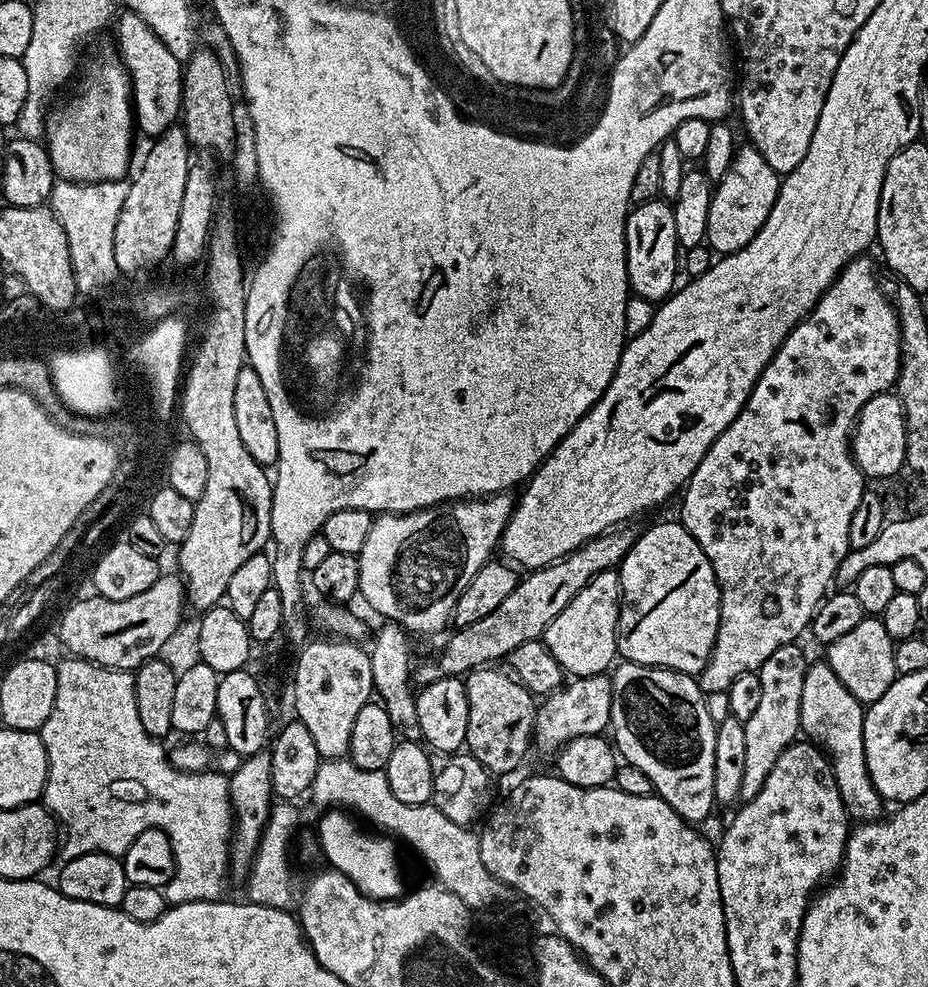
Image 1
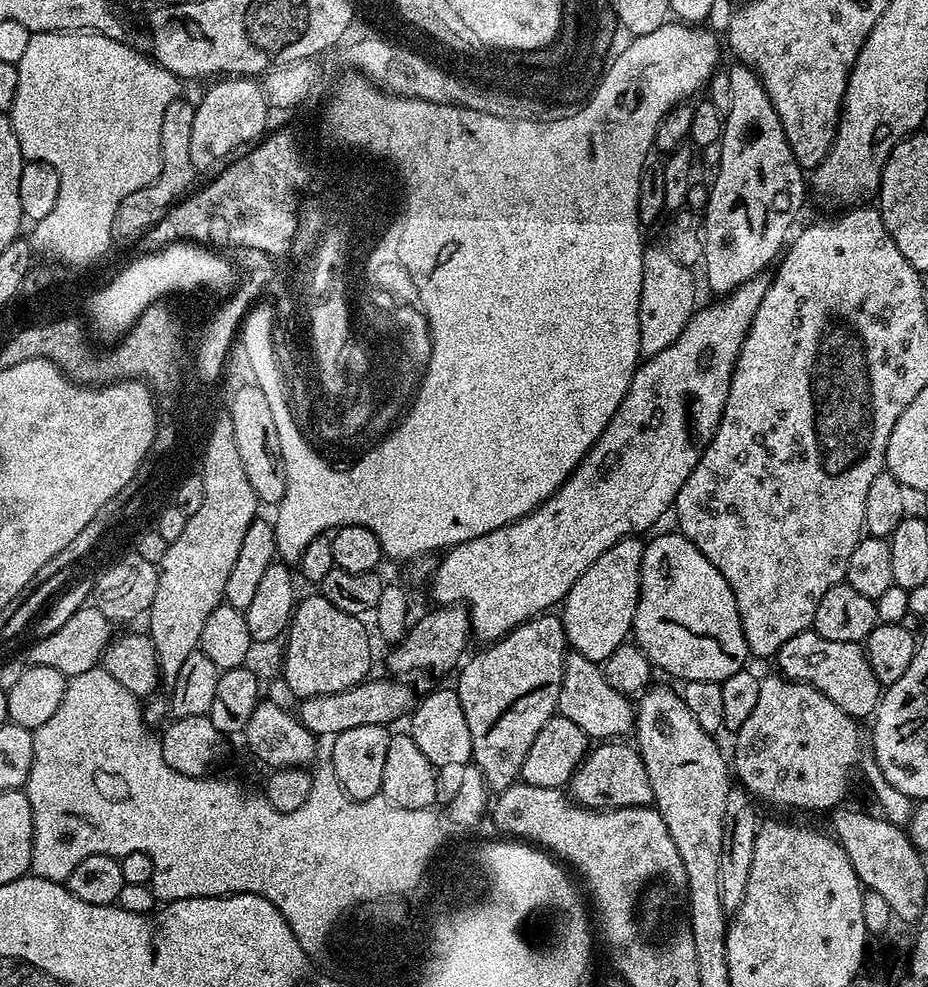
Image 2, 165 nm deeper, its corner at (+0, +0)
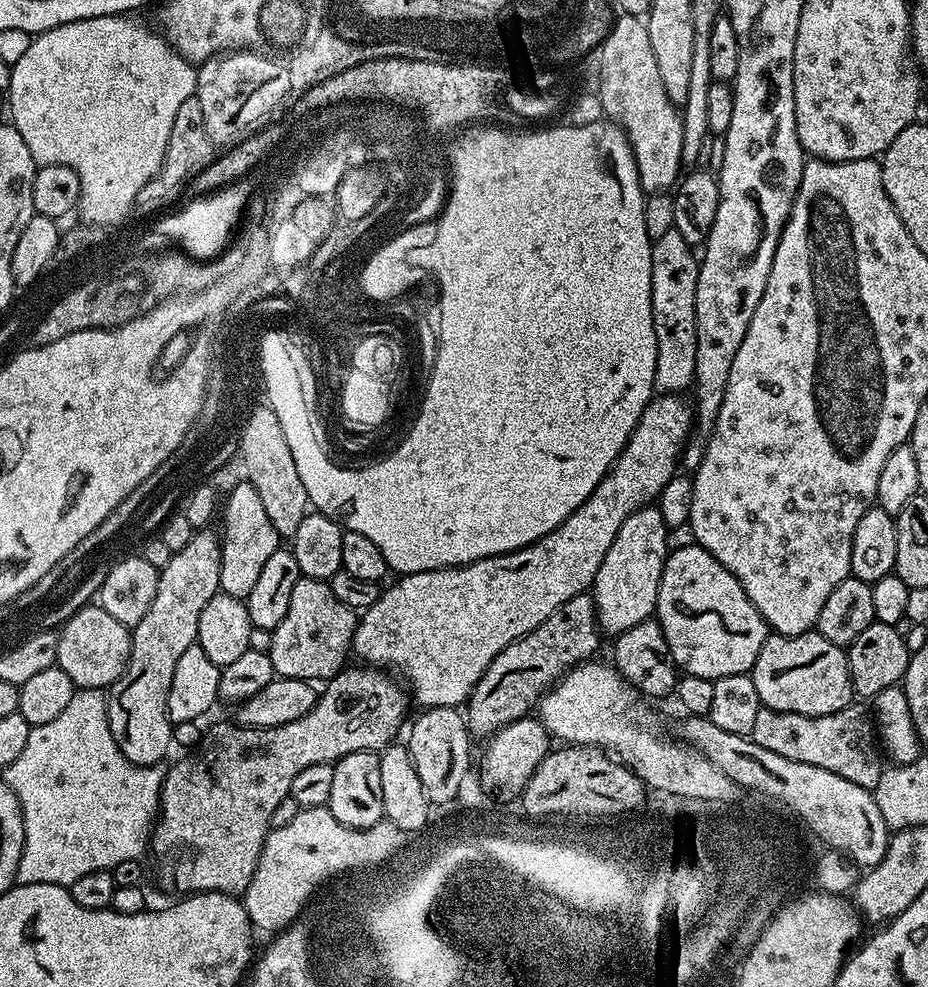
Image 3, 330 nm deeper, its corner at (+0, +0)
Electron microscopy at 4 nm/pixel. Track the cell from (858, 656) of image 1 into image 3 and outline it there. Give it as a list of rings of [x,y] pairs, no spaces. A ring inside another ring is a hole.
[[[813,630],[801,636],[769,635],[751,673],[763,707],[790,714],[825,716],[840,712],[853,703],[848,654],[841,645],[822,638]]]

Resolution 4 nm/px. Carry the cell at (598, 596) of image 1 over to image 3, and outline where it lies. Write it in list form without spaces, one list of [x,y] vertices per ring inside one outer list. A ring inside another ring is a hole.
[[[645,506],[622,522],[618,538],[606,550],[602,566],[594,578],[590,595],[596,610],[596,622],[601,633],[609,637],[620,636],[630,626],[653,619],[658,602],[658,586],[662,582],[662,570],[670,551],[668,524],[656,506]]]

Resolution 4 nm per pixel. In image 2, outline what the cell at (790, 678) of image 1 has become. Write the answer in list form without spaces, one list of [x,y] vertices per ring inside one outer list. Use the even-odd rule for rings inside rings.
[[[779,674],[764,676],[758,690],[758,706],[742,722],[734,740],[744,744],[743,787],[757,801],[785,804],[788,808],[825,808],[831,810],[843,805],[852,784],[852,771],[856,772],[862,751],[857,717],[847,716],[838,705],[830,702],[814,686]]]

